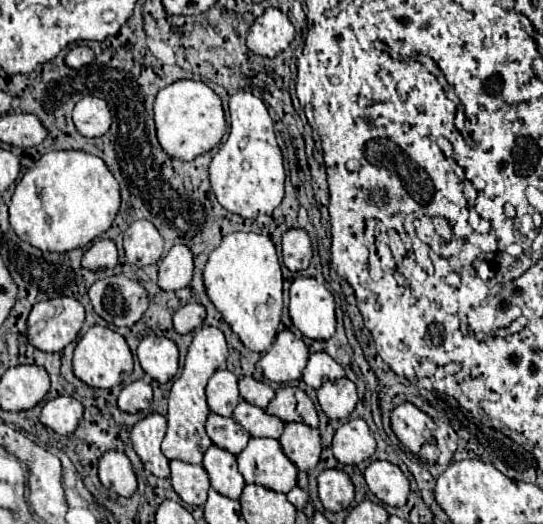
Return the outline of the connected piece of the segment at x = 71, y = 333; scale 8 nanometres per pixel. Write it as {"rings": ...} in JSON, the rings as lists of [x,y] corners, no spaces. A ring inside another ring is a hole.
{"rings":[[[57,296],[33,306],[29,314],[29,342],[43,352],[59,352],[71,344],[85,322],[85,308],[77,298]]]}

